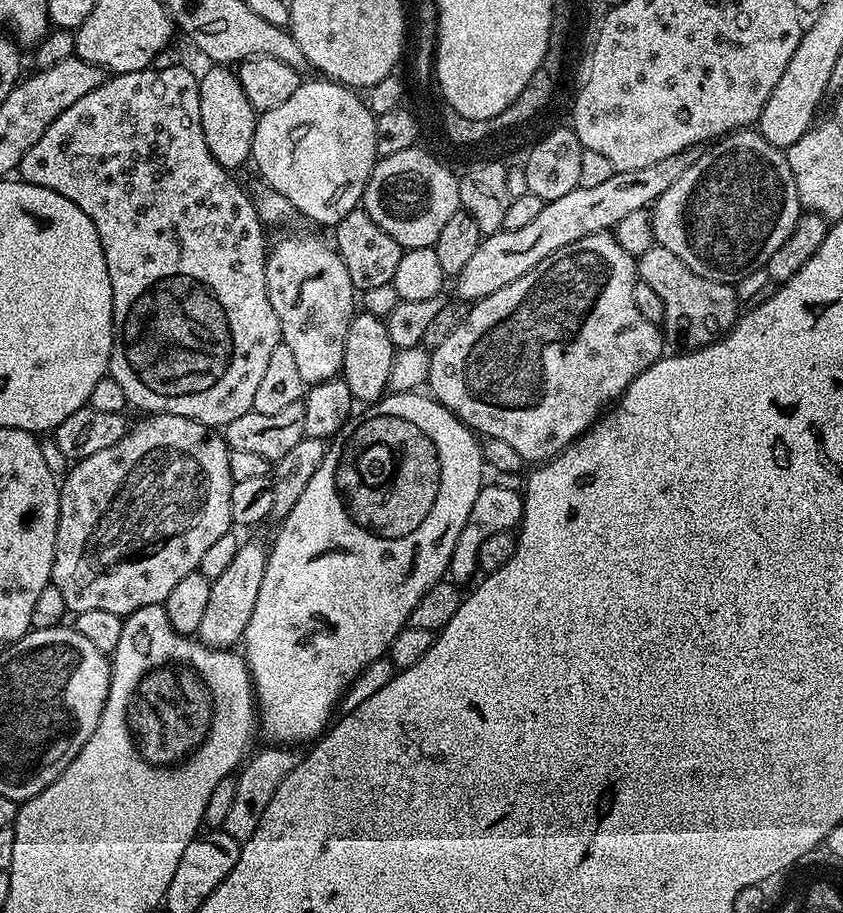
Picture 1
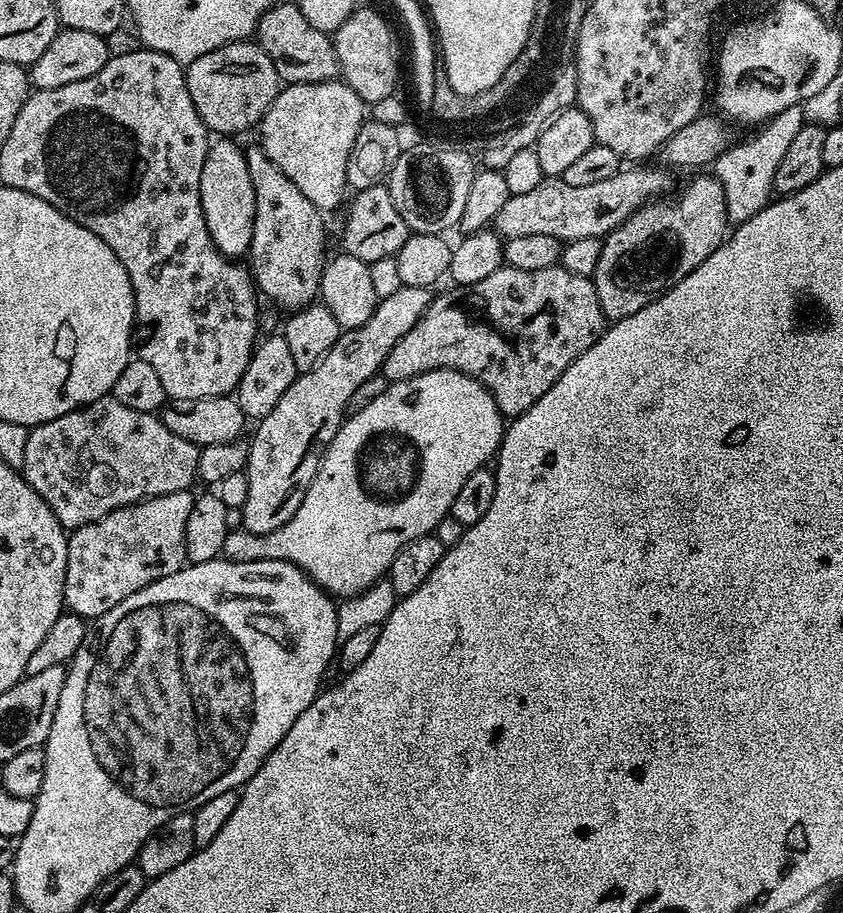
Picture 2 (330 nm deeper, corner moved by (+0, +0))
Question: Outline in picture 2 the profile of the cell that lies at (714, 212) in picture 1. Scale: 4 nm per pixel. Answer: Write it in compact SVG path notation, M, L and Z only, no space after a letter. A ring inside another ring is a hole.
M648 166L625 167L614 174L614 178L605 178L590 186L570 186L563 178L545 178L534 186L534 190L512 196L506 206L498 210L495 231L504 238L518 238L521 234L550 234L550 238L558 238L562 242L583 236L603 238L623 226L639 208L673 191L671 171L660 166L644 167Z

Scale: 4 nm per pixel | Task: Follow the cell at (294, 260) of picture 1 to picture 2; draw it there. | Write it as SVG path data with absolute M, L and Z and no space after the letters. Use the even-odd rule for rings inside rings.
M259 146L245 151L246 166L250 166L250 182L254 182L256 217L252 245L247 255L252 256L250 271L261 293L264 292L280 308L299 310L317 299L320 279L324 273L324 220L321 209L312 205L310 198L270 162Z

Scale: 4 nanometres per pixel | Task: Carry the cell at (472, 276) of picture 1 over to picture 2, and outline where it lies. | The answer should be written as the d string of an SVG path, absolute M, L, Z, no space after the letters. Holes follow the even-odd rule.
M401 284L394 294L377 303L370 322L357 328L341 331L334 346L309 372L301 372L296 380L278 398L278 406L270 410L255 425L256 433L248 444L246 477L248 489L244 492L243 529L263 536L281 528L301 505L308 483L320 469L320 458L341 424L346 419L350 394L383 369L390 350L422 318L433 293L422 286Z

